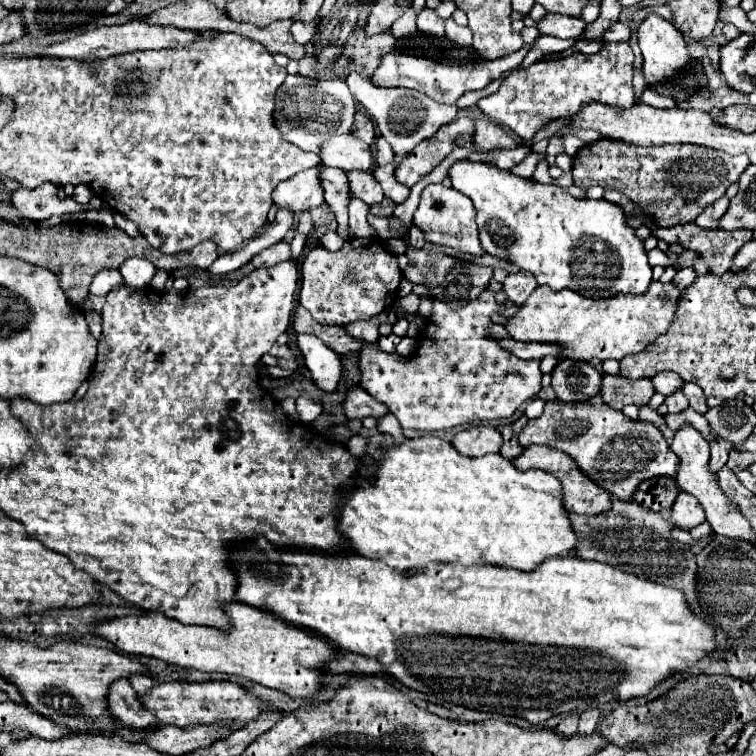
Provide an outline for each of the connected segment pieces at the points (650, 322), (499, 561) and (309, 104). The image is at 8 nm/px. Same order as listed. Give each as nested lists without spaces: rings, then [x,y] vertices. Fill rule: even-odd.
[[[651,281],[651,287],[643,295],[613,295],[607,299],[591,299],[585,295],[579,295],[577,291],[551,291],[551,287],[537,287],[529,299],[523,303],[521,311],[509,319],[505,325],[509,335],[517,341],[539,341],[539,343],[561,343],[569,359],[581,359],[581,361],[605,361],[605,359],[617,359],[621,361],[629,353],[639,353],[645,345],[655,341],[659,335],[667,333],[683,289],[679,289],[673,281],[661,283]]]
[[[431,433],[383,449],[375,479],[363,481],[343,495],[337,531],[359,555],[383,559],[389,567],[403,573],[419,571],[429,561],[489,563],[531,571],[547,557],[569,553],[577,541],[567,511],[561,505],[561,483],[551,473],[541,469],[519,471],[499,453],[479,459],[463,457],[449,441]]]
[[[287,75],[285,83],[277,91],[273,117],[275,117],[279,131],[283,133],[283,137],[289,143],[293,143],[305,151],[319,153],[319,147],[323,145],[325,135],[351,133],[351,127],[355,123],[355,111],[357,111],[357,105],[355,105],[355,99],[353,99],[349,87],[345,85],[345,81],[315,79],[315,81],[307,83],[307,77]]]

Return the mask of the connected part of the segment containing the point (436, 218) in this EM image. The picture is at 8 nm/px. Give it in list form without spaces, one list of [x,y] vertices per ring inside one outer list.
[[[441,183],[427,185],[421,193],[421,203],[415,211],[413,223],[425,233],[425,239],[429,243],[447,245],[447,247],[453,247],[457,251],[471,253],[471,255],[483,255],[479,233],[477,233],[477,223],[475,223],[475,207],[469,199],[465,199],[453,187],[445,187]]]

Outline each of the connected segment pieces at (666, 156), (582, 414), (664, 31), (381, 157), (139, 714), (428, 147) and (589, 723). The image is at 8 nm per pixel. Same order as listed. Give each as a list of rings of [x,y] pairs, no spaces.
[[[599,139],[591,145],[585,145],[581,147],[581,151],[573,157],[573,179],[575,179],[575,185],[579,187],[593,187],[593,185],[601,185],[601,187],[609,187],[609,189],[619,189],[623,191],[641,211],[645,211],[645,217],[653,217],[661,223],[661,227],[673,227],[677,223],[691,223],[695,221],[695,217],[699,215],[699,211],[703,211],[703,207],[715,203],[723,193],[725,189],[735,183],[739,179],[739,175],[745,171],[745,167],[749,165],[749,159],[747,157],[731,157],[723,151],[715,151],[715,149],[709,149],[709,147],[699,147],[699,145],[669,145],[669,147],[631,147],[631,145],[625,145],[625,143],[619,143],[619,141],[611,141],[611,139]]]
[[[601,395],[573,403],[559,399],[547,401],[541,417],[529,419],[521,429],[519,443],[521,447],[537,443],[565,451],[587,477],[621,501],[633,499],[635,487],[643,479],[655,479],[659,475],[675,479],[679,469],[679,457],[671,451],[659,427],[629,419],[623,411],[603,403]]]
[[[649,13],[641,21],[637,29],[637,39],[645,59],[645,81],[649,85],[663,83],[677,71],[685,69],[691,61],[685,49],[683,35],[675,31],[675,27],[657,13]]]
[[[379,137],[377,139],[377,143],[375,143],[375,147],[377,147],[377,155],[375,155],[375,159],[377,159],[377,165],[387,165],[387,163],[391,163],[393,161],[393,157],[395,157],[395,153],[393,153],[393,149]]]
[[[119,679],[119,683],[111,685],[111,691],[107,695],[107,705],[111,707],[111,713],[117,719],[123,719],[121,723],[127,727],[135,727],[135,729],[145,729],[145,727],[153,727],[159,725],[157,717],[151,715],[147,709],[141,707],[135,689],[129,685],[127,679]]]
[[[455,119],[443,125],[433,137],[419,143],[395,169],[397,181],[407,187],[413,187],[423,175],[431,173],[457,147],[455,141],[461,135],[475,135],[475,119]]]
[[[587,709],[581,713],[581,719],[579,719],[579,729],[577,733],[579,735],[591,735],[599,723],[599,717],[601,717],[601,711],[599,709]]]

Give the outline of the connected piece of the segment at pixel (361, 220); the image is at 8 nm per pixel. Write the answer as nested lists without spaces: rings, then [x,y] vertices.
[[[351,197],[349,203],[349,227],[354,237],[375,235],[375,229],[367,223],[367,205],[357,197]]]

